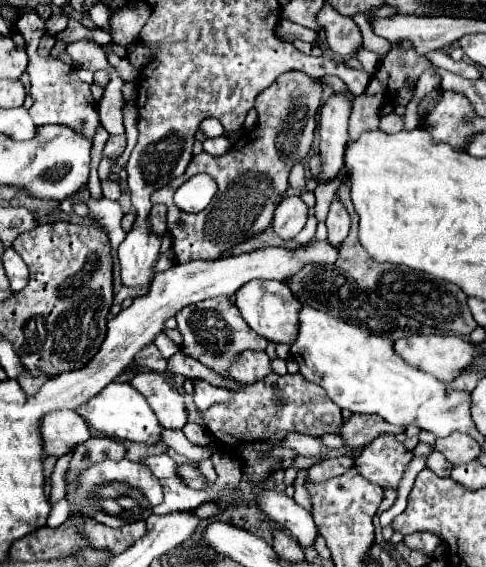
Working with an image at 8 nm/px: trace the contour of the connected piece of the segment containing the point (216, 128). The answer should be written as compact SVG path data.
M206 118L200 124L200 130L204 132L206 138L216 138L216 136L222 136L224 134L224 128L222 128L222 124L216 118Z

